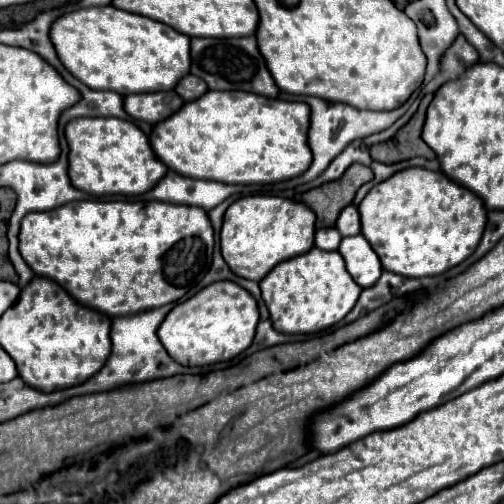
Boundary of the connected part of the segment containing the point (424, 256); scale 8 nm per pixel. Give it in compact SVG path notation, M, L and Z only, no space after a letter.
M405 168L375 184L359 204L361 234L385 270L423 278L437 276L469 258L487 224L487 208L471 190L427 168Z

